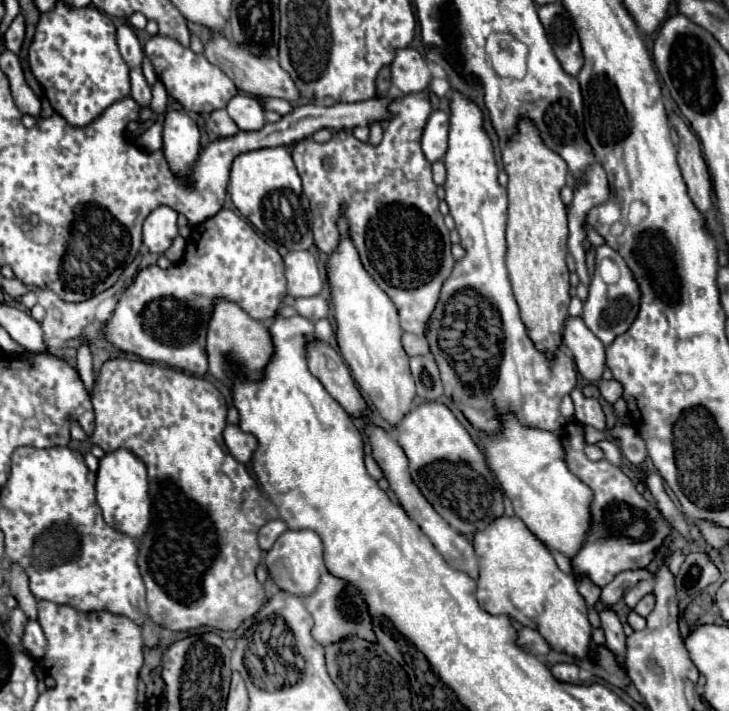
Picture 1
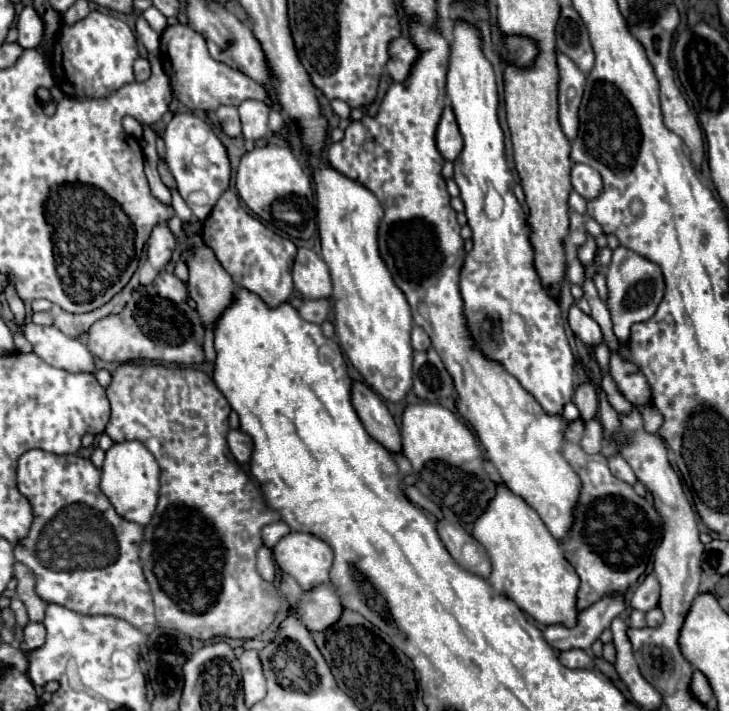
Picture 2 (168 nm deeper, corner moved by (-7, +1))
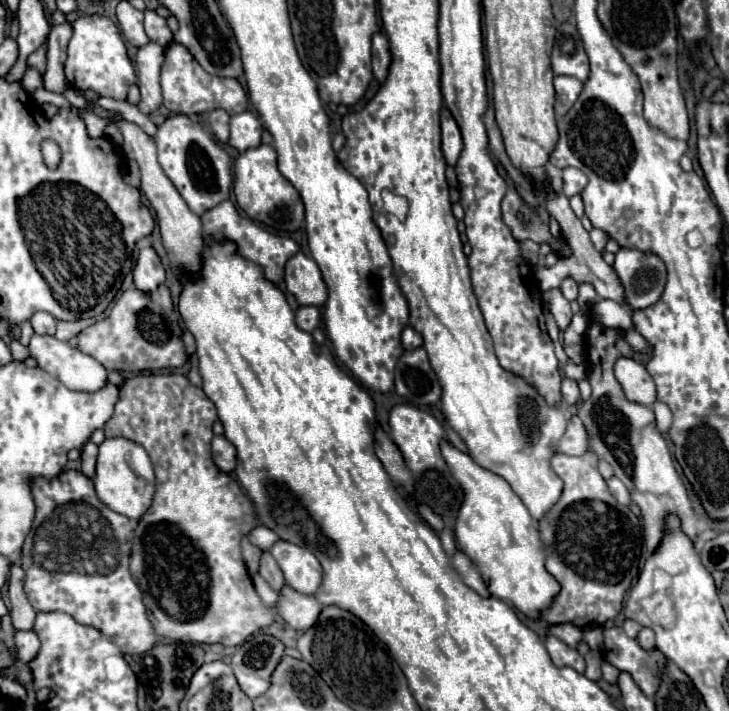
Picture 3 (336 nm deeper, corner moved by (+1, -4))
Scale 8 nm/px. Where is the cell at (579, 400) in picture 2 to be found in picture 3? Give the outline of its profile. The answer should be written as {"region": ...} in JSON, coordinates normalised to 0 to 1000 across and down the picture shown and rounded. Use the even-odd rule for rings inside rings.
{"region":[[[782,532],[771,534],[771,560],[779,568],[793,568],[796,565],[796,546],[787,534],[782,534]]]}

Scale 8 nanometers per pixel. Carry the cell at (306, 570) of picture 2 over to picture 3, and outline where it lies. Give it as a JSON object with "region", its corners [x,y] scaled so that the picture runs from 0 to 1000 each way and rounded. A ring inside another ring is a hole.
{"region":[[[381,759],[379,768],[370,771],[370,779],[387,799],[392,821],[398,827],[403,827],[412,835],[431,835],[436,830],[442,796],[425,774],[392,759]]]}

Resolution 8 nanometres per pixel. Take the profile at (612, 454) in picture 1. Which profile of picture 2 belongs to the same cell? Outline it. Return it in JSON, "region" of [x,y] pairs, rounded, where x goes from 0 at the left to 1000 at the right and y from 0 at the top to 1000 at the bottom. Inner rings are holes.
{"region":[[[850,640],[837,643],[837,646],[834,646],[834,654],[837,654],[837,662],[840,662],[850,677],[856,677],[856,679],[861,679],[861,682],[870,682],[870,679],[872,679],[872,668],[867,665],[864,654],[861,654]]]}

